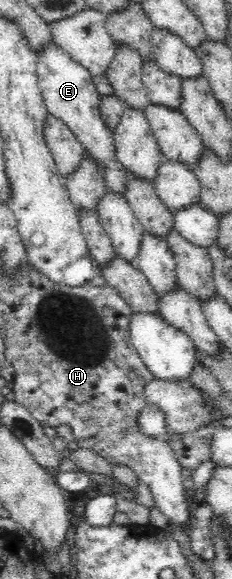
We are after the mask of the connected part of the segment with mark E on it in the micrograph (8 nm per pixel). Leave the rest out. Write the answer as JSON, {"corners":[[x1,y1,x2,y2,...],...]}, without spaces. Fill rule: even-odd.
{"corners":[[56,42,46,44,37,56,38,85,48,112,64,120,64,123,80,141,84,153,102,166,102,175,106,180,106,192,123,195,130,172,113,158,115,154,114,131,106,127,102,119,100,113,102,95,96,89,92,74,84,66,75,62,74,58,68,56,68,52]]}

